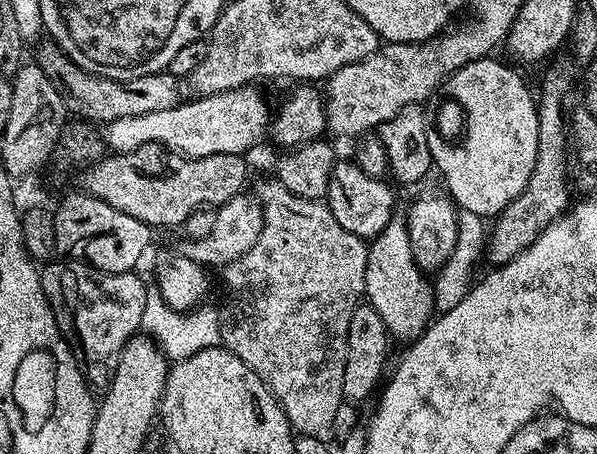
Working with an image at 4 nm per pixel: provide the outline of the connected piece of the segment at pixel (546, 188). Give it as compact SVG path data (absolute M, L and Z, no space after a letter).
M559 61L547 74L543 77L543 90L537 93L537 108L539 111L539 130L537 131L537 163L533 163L533 175L529 175L529 183L525 183L525 191L521 191L521 195L517 195L517 199L513 199L513 203L509 203L494 218L493 224L489 229L489 240L485 245L485 257L492 261L492 266L507 267L518 258L519 253L515 250L515 241L513 241L513 221L517 221L519 225L519 217L539 217L539 227L529 227L527 233L521 239L521 252L525 251L538 236L554 220L562 216L572 204L571 191L572 186L569 184L569 117L564 111L563 100L567 97L567 92L571 89L571 72L575 69L575 65L571 61Z

